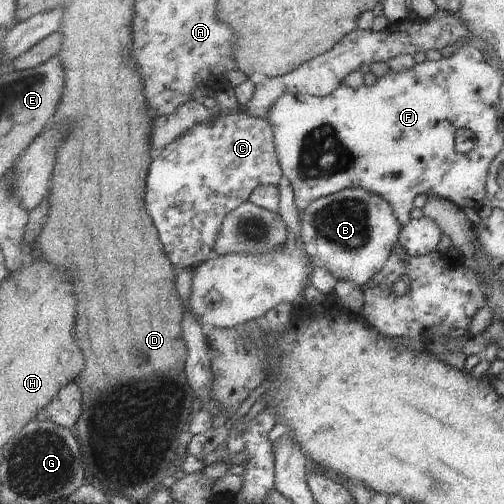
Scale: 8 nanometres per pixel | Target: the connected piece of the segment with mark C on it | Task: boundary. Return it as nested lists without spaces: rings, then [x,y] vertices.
[[[235,88],[221,90],[216,97],[222,114],[207,124],[198,124],[164,149],[155,153],[146,186],[146,209],[158,228],[161,242],[170,261],[179,269],[196,268],[213,257],[214,244],[223,221],[232,210],[250,200],[251,193],[261,185],[277,185],[284,176],[269,119],[260,119],[238,109]]]

